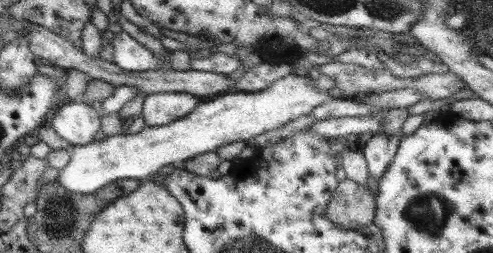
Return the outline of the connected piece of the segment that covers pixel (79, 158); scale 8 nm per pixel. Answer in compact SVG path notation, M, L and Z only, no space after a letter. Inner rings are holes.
M290 73L269 83L262 91L254 93L230 91L216 97L201 100L185 117L173 120L171 123L159 127L137 125L137 130L132 135L97 137L91 143L70 147L68 149L70 160L62 169L59 169L56 181L68 191L84 195L100 189L102 185L124 181L124 179L147 180L150 175L157 173L158 169L164 166L179 166L180 163L192 157L208 152L220 151L224 145L230 143L239 141L247 143L251 139L256 139L262 133L284 126L284 124L295 120L300 115L310 114L317 104L327 103L329 99L332 99L326 91L318 91L316 89L315 81L309 75L299 76Z

